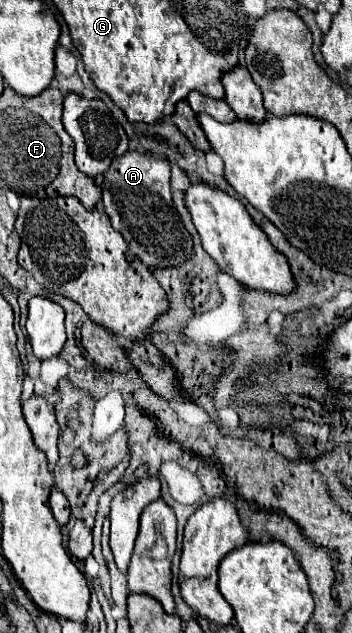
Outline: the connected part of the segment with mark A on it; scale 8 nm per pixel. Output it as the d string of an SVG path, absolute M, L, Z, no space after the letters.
M126 152L102 176L102 204L114 230L128 242L130 262L140 260L148 270L178 268L194 256L192 236L184 228L170 194L170 162L146 152Z

